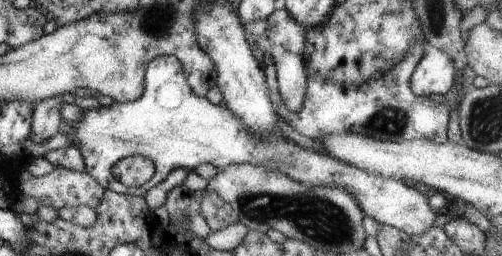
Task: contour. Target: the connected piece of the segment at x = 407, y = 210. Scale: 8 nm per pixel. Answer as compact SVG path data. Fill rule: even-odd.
M161 55L158 57L155 57L148 65L144 74L144 93L141 97L139 97L137 100L129 101L126 103L118 104L118 103L112 103L109 106L101 105L99 108L93 110L85 109L84 112L81 115L80 121L76 124L74 127L73 125L70 125L69 123L65 124L65 122L62 122L62 126L60 128L61 132L65 131L67 134L70 134L70 136L75 139L75 145L80 150L80 153L82 154L82 157L84 158L84 165L85 165L85 171L87 171L87 174L90 174L97 182L100 182L100 185L104 188L104 190L110 190L115 191L116 193L124 193L125 195L135 195L136 197L144 197L146 192L153 188L153 186L157 186L159 182L163 182L163 180L166 179L166 176L176 168L186 168L189 169L189 172L194 171L197 166L203 163L209 163L215 166L215 168L218 168L219 170L224 169L226 166L229 165L240 165L243 163L247 163L253 166L262 166L263 168L266 168L268 171L275 171L276 173L284 174L285 176L288 176L289 178L292 178L293 180L299 181L300 183L307 183L311 187L339 187L340 189L345 189L349 194L352 194L355 197L355 200L358 202L358 205L361 207L361 210L363 210L364 214L367 216L371 216L371 218L375 218L377 222L380 222L381 225L389 225L395 228L398 228L399 230L402 230L403 232L406 232L409 236L411 235L422 235L426 230L429 230L431 227L433 227L433 222L435 220L435 214L439 213L433 208L429 206L428 203L428 197L429 195L421 194L420 191L417 189L411 188L407 186L403 181L400 181L399 179L394 178L388 178L384 179L381 175L376 175L375 173L368 173L365 171L362 171L361 169L358 169L357 167L354 167L353 165L348 165L347 163L341 162L340 160L337 160L336 158L333 158L331 155L326 155L325 153L315 152L311 149L305 149L299 145L297 145L294 141L291 139L288 139L287 137L282 137L279 133L271 133L270 137L267 135L258 135L257 133L254 133L253 131L250 131L248 129L248 126L239 118L236 116L236 114L231 110L228 109L224 104L214 105L212 104L207 97L199 97L194 92L193 89L189 86L189 83L186 81L186 74L183 70L182 64L179 62L179 59L176 56L173 55ZM134 154L141 154L141 156L145 156L145 158L151 158L151 160L154 161L154 167L155 167L155 173L153 177L141 185L139 188L137 187L127 187L125 185L120 184L119 181L113 177L111 174L111 167L118 161L121 160L125 156L131 156Z

